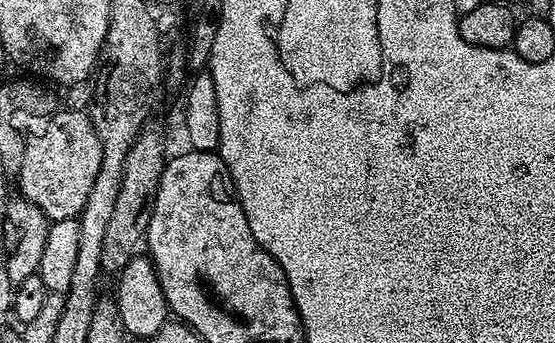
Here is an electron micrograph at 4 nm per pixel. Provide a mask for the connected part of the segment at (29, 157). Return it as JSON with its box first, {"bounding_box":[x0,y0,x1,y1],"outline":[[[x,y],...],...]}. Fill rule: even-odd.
{"bounding_box":[19,109,101,222],"outline":[[[58,109],[50,121],[44,123],[40,133],[28,139],[19,175],[20,195],[41,209],[50,222],[77,218],[87,204],[87,196],[91,196],[91,184],[95,184],[95,176],[99,176],[100,163],[101,145],[93,127],[93,119],[85,110]]]}

